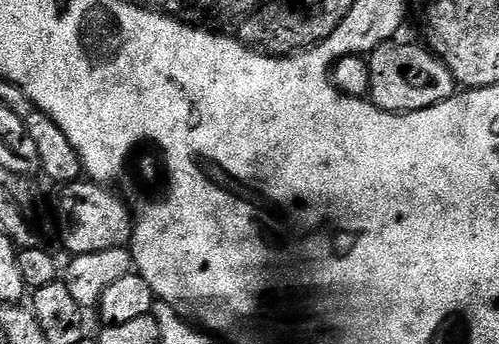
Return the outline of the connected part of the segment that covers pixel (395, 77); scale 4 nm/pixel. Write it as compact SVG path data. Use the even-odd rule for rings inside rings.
M393 39L372 50L367 62L372 75L370 100L373 105L387 113L413 113L456 96L458 86L446 63L420 45L403 45L400 39Z

